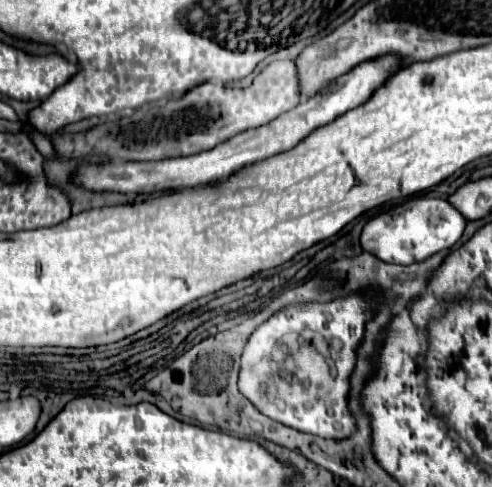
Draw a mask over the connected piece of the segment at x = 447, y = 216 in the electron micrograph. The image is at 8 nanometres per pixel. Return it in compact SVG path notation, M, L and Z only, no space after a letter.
M413 198L395 206L391 212L371 218L361 232L361 248L389 264L413 264L439 250L449 250L463 234L465 218L441 198Z

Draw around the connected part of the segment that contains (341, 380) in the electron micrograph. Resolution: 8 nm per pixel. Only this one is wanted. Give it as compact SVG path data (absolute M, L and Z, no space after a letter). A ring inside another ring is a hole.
M371 292L357 294L343 298L341 302L327 302L327 304L313 304L313 306L285 306L277 314L273 314L267 322L263 322L253 336L249 338L245 352L241 356L241 372L239 372L239 390L269 418L291 426L295 430L301 430L305 434L321 436L321 438L347 438L351 432L355 432L355 422L349 416L347 410L347 392L349 392L349 374L355 366L355 348L363 336L365 322L371 318L373 302ZM323 336L327 342L333 338L341 340L341 350L335 352L329 348L331 358L335 358L335 370L327 364L325 356L315 348L311 338Z

